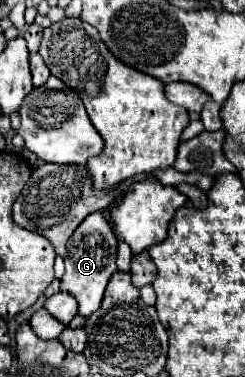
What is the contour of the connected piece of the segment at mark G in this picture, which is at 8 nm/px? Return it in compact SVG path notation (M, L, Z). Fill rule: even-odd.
M96 211L92 215L88 215L78 229L72 233L72 237L68 239L68 255L66 255L66 273L60 281L62 291L70 293L76 297L80 309L78 313L88 317L90 313L94 313L100 303L102 303L102 295L106 289L108 279L116 273L116 255L118 255L118 239L112 231L112 225L104 219L102 211Z

